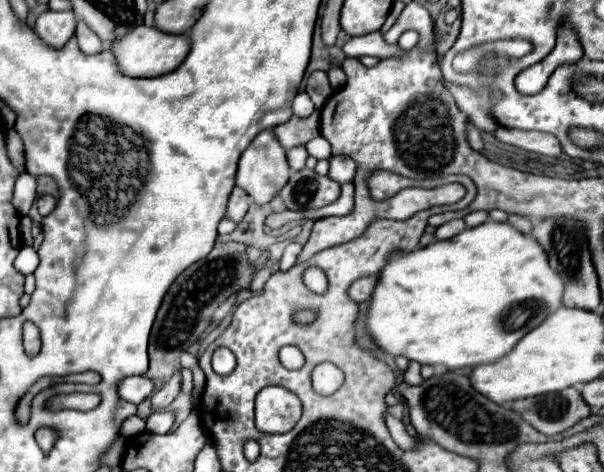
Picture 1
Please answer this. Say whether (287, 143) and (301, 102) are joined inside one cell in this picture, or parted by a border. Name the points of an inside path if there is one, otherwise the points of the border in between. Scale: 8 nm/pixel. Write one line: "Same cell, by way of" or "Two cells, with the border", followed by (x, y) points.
Two cells, with the border (294, 115), (297, 116), (297, 118), (305, 119), (309, 116), (312, 116), (313, 112), (316, 109)

